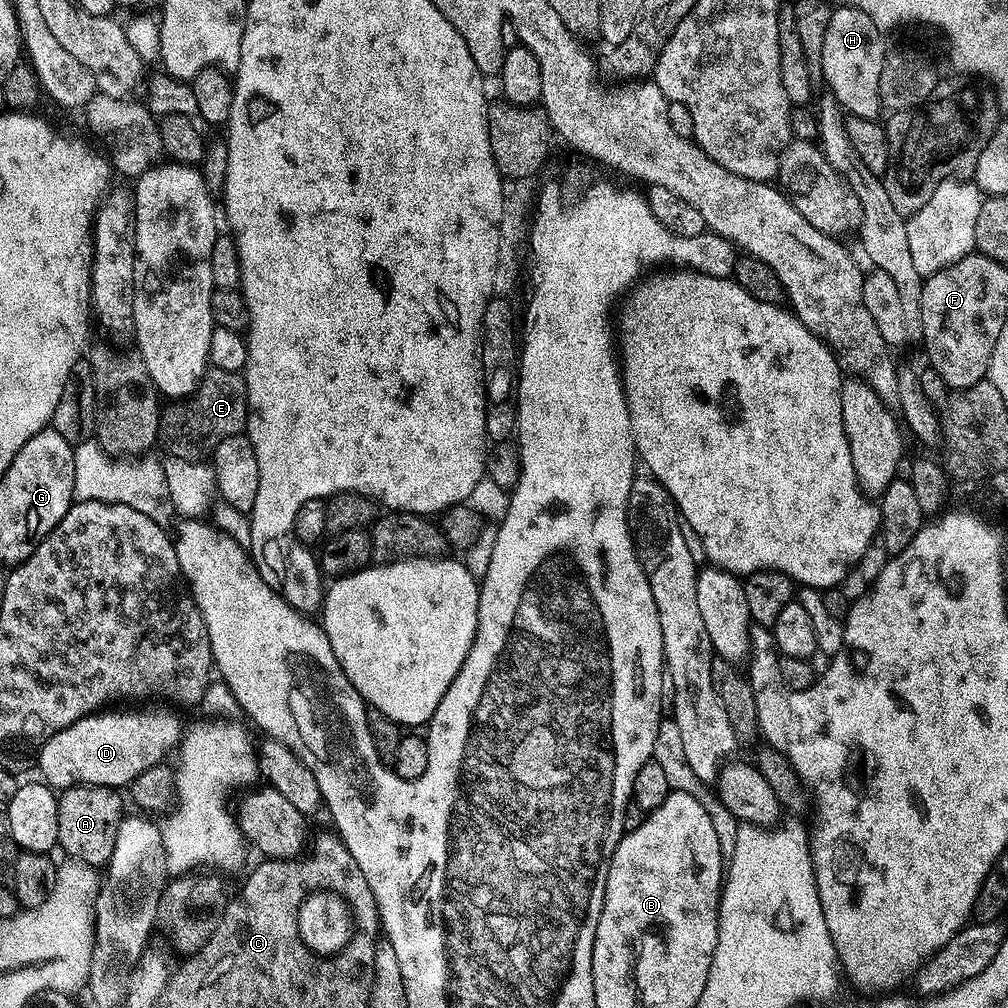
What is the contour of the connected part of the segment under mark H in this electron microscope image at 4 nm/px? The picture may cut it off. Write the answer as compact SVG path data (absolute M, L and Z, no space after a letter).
M857 8L831 9L822 47L822 74L827 91L848 116L875 120L882 112L880 79L886 55L882 30L874 26L870 14Z

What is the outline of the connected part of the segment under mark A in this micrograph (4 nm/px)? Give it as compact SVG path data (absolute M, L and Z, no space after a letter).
M78 784L75 788L65 788L58 796L58 838L57 845L64 847L65 857L73 861L89 866L107 865L108 859L112 856L112 851L116 845L116 835L120 821L126 815L124 809L125 797L120 797L121 793L114 788L103 788L97 784Z

